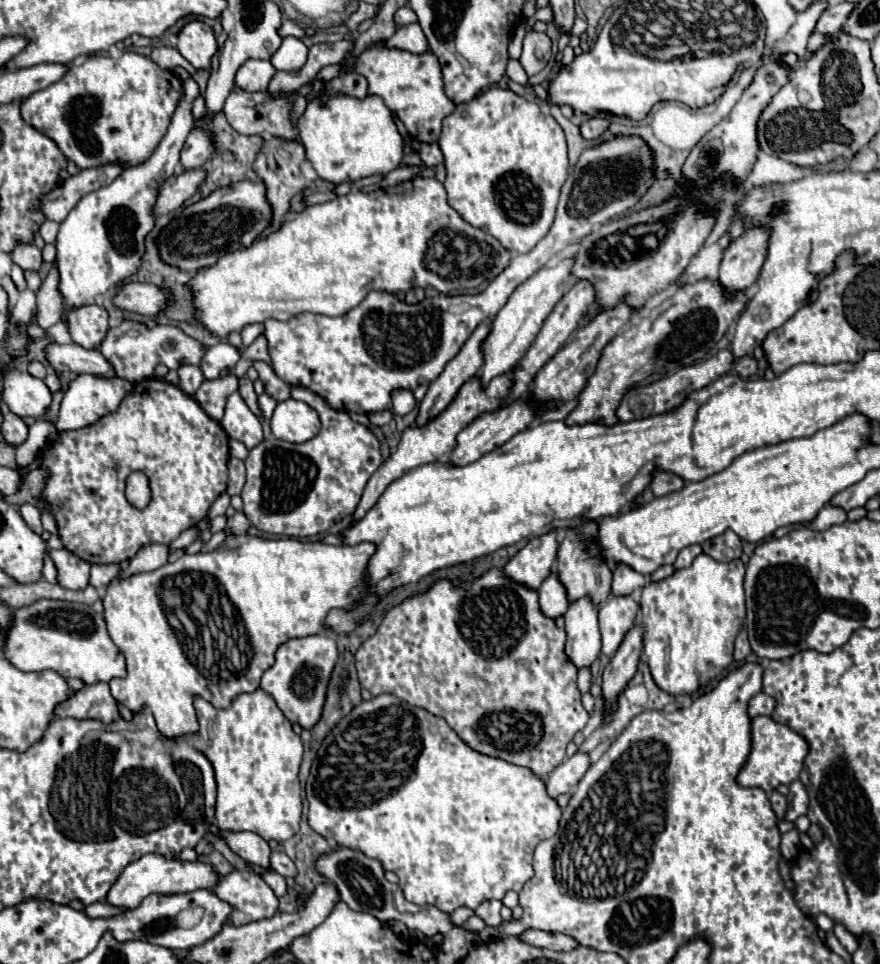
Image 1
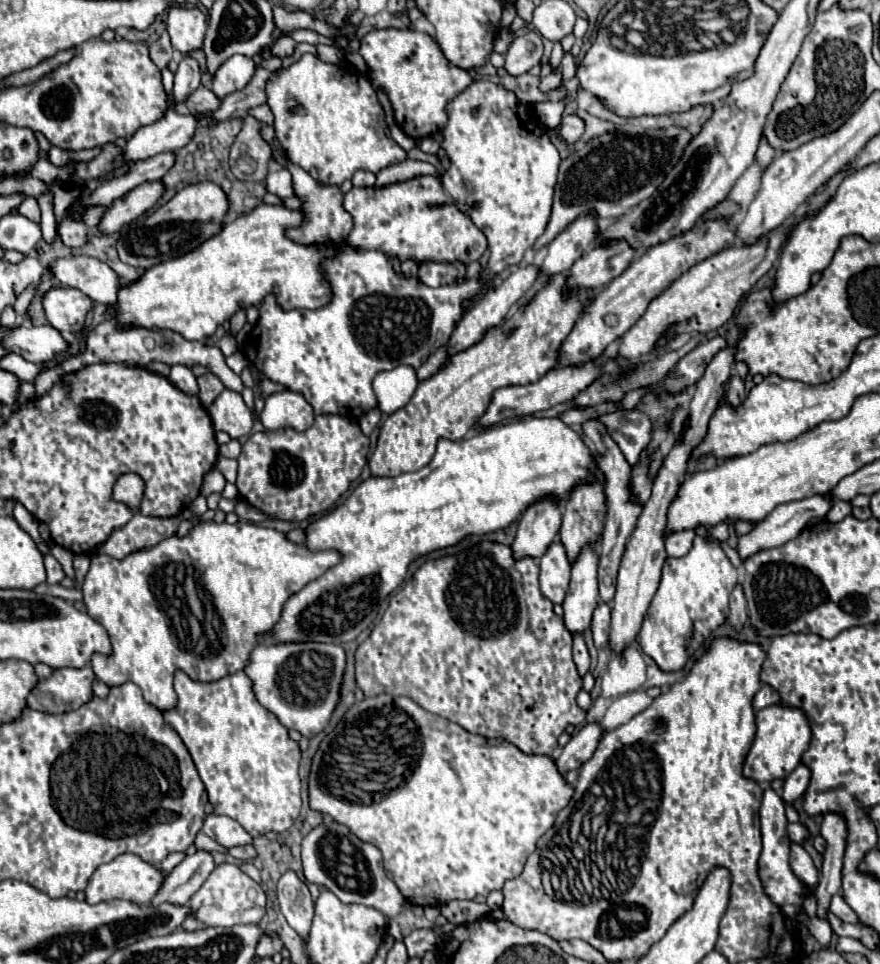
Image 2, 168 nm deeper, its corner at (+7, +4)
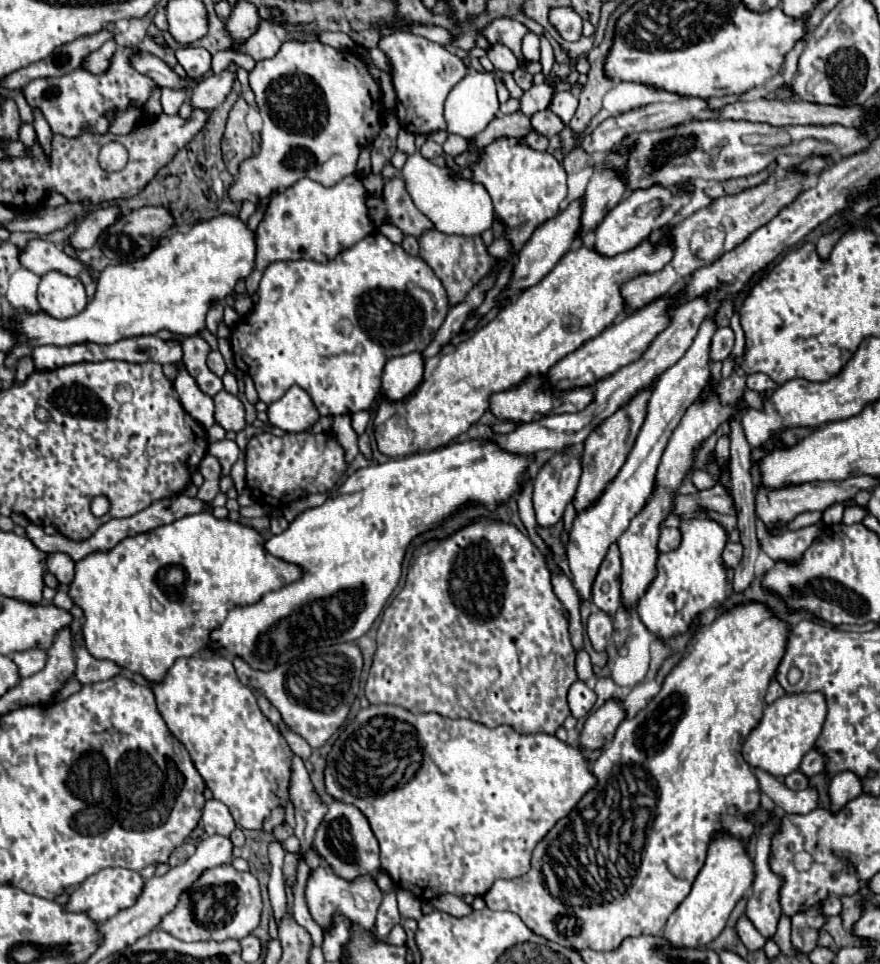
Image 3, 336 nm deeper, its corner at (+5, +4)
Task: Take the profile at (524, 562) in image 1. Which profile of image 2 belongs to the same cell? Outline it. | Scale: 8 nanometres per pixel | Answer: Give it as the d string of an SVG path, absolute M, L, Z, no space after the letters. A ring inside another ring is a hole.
M551 498L535 502L519 520L515 542L511 544L513 558L541 558L557 540L561 528L561 508Z

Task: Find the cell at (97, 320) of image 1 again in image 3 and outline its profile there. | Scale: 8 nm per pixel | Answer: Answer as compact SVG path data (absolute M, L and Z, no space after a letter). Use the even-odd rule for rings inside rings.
M51 270L41 276L37 302L51 316L69 318L71 314L79 314L79 310L87 306L87 294L79 278Z

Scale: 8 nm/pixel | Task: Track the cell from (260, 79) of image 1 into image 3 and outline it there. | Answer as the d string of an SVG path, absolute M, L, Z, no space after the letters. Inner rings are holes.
M229 64L221 74L211 74L201 78L197 86L191 88L191 94L189 94L191 108L211 112L215 106L219 106L219 102L223 102L223 98L229 94L233 86L235 72L237 72L237 66Z

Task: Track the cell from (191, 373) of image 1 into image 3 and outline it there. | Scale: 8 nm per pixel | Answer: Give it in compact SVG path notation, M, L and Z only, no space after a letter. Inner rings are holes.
M213 350L213 352L209 354L209 358L207 358L207 366L209 366L209 370L211 370L213 374L217 374L219 378L221 378L221 376L225 374L225 370L227 370L225 360L223 360L223 356L221 356L219 350Z

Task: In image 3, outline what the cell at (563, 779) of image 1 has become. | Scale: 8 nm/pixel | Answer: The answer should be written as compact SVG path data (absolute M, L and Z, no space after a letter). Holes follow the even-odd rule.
M607 700L601 708L589 714L583 732L581 732L581 748L603 748L615 736L617 726L625 720L627 710L623 708L621 700Z

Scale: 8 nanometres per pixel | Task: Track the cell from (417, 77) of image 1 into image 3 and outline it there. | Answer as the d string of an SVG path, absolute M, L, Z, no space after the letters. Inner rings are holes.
M393 32L379 42L379 48L391 60L393 88L397 94L397 120L401 128L411 134L431 134L435 130L445 130L447 122L443 118L443 102L451 86L455 86L467 74L461 58L447 52L441 44L411 32Z

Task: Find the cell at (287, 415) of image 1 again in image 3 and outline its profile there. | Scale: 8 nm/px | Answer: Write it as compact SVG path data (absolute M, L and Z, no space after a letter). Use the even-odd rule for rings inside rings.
M291 386L283 398L269 404L267 414L269 422L285 432L305 432L319 420L313 400L299 386Z

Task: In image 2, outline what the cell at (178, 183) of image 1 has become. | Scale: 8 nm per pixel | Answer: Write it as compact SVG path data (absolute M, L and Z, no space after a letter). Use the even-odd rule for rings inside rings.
M161 180L157 182L143 182L141 186L133 188L129 194L117 198L117 202L111 204L109 214L105 214L105 222L101 222L101 230L103 234L113 234L117 232L121 226L133 222L135 218L139 218L141 214L149 212L157 200L163 196L165 186Z

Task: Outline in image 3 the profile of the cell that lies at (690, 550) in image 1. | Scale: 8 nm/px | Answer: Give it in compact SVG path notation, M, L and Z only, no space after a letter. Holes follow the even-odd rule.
M663 528L659 534L659 542L657 542L659 552L675 550L675 546L679 546L679 530L677 528Z

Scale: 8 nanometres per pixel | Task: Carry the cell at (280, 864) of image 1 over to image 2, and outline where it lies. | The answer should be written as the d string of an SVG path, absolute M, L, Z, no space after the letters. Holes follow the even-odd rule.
M243 846L243 848L231 848L229 854L231 854L233 858L237 858L237 860L247 862L247 860L253 860L253 858L257 856L257 850L255 850L253 846Z

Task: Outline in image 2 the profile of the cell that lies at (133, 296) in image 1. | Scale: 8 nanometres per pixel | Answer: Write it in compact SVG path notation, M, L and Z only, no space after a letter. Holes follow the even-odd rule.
M69 256L55 260L51 264L55 278L71 288L81 290L91 300L99 304L115 304L121 290L119 276L97 258L89 256Z

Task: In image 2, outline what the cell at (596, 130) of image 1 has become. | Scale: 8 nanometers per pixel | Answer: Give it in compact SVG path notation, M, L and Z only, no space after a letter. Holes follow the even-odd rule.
M577 114L563 116L563 120L561 120L561 134L563 134L563 138L569 144L579 142L579 138L583 136L583 132L585 132L585 122Z

